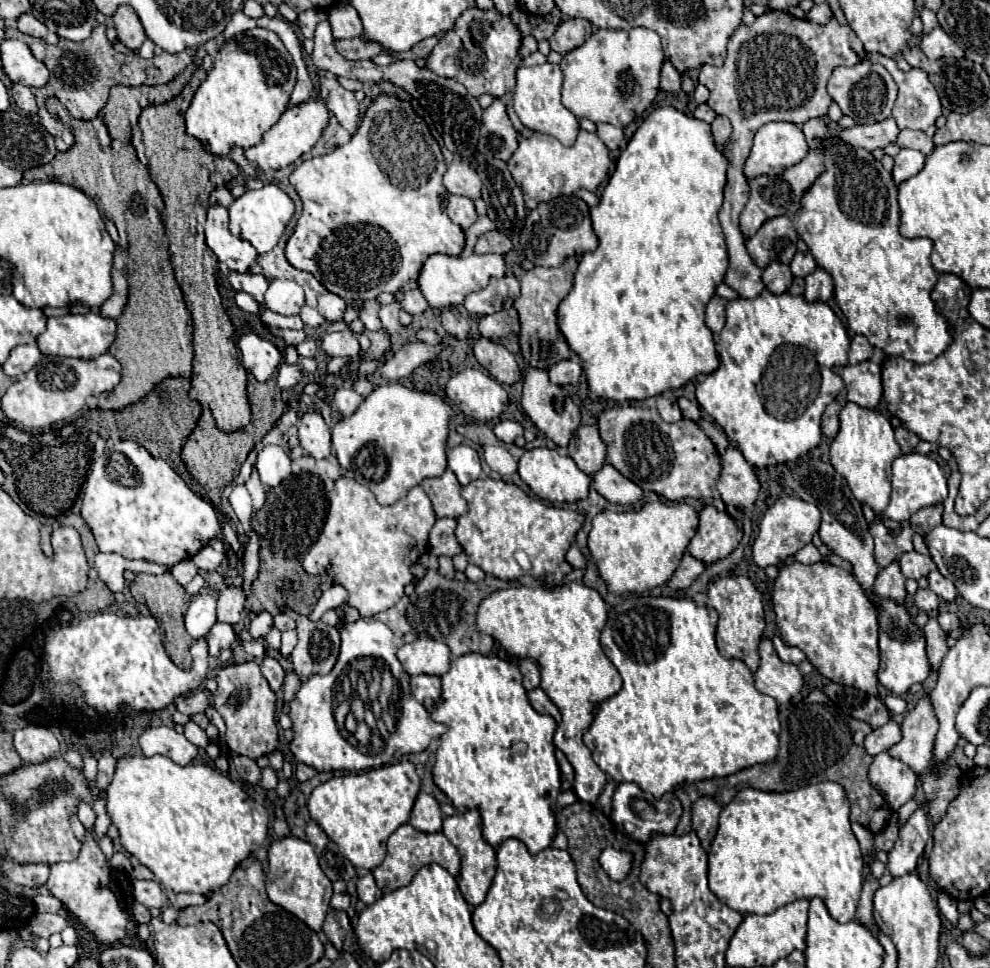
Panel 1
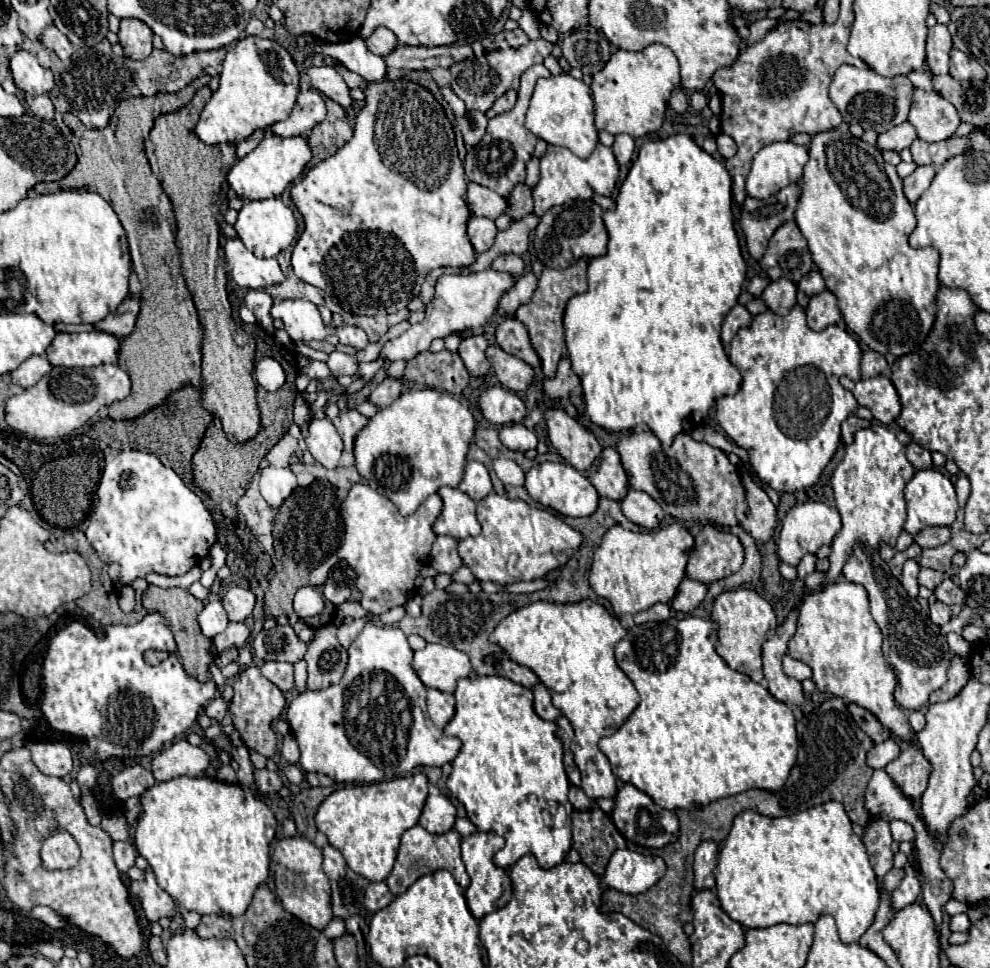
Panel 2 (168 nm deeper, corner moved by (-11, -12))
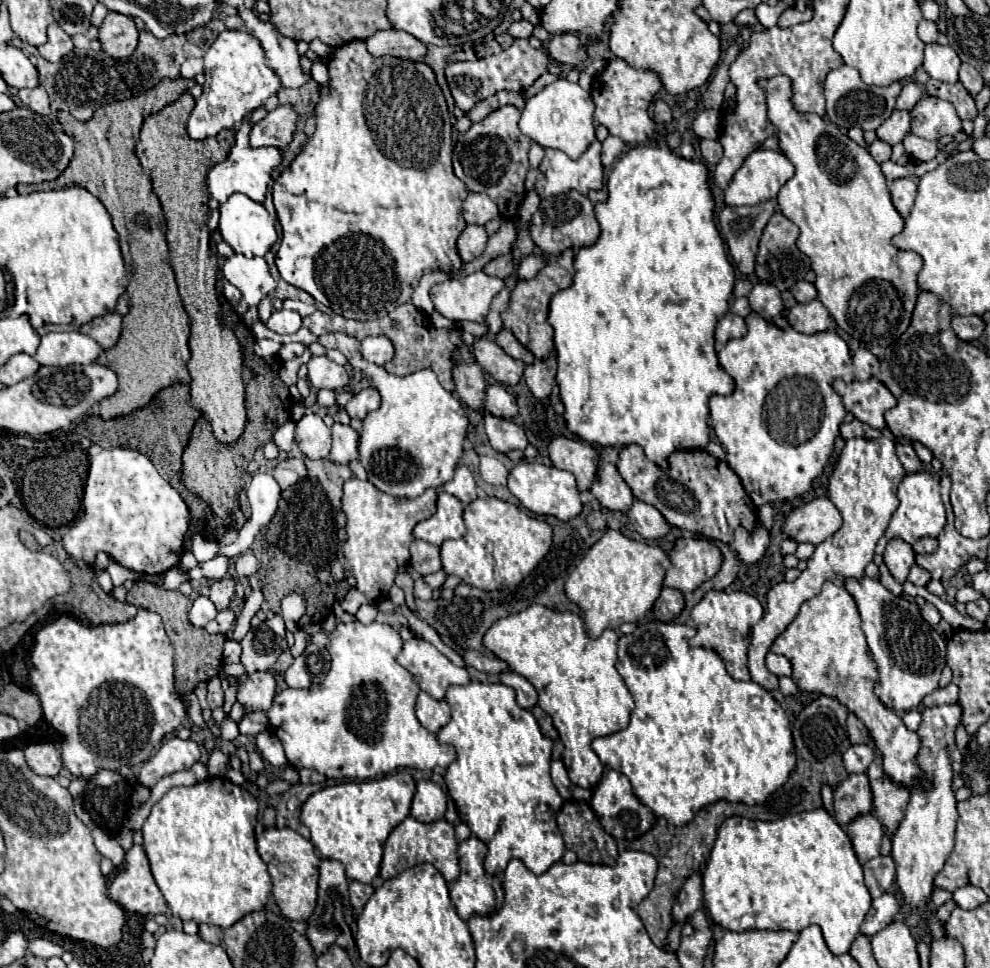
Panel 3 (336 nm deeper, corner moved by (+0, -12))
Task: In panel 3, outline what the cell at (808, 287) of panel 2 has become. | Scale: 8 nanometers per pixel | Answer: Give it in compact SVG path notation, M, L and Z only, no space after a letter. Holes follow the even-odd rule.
M805 280L797 282L797 284L791 288L791 292L793 292L793 296L795 296L795 300L797 300L799 304L805 304L805 302L817 298L817 290L815 290L815 286L813 286L811 282L805 282Z

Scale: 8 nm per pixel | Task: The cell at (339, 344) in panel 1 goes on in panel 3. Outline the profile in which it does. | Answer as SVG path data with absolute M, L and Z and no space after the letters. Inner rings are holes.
M313 356L307 364L309 368L309 374L307 374L307 380L313 388L321 390L321 388L327 388L327 390L335 390L335 392L341 392L345 390L345 386L349 384L349 374L347 370L341 366L341 364L335 364L331 362L327 356Z

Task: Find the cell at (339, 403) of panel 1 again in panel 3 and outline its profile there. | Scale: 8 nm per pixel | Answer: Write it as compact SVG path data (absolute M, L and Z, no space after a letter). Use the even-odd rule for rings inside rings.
M335 422L333 424L333 448L329 454L329 460L335 464L347 466L351 460L357 458L357 444L359 444L359 434L345 424Z

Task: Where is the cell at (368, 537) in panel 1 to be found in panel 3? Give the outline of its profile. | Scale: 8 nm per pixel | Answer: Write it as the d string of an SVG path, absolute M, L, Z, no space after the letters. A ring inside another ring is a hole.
M349 478L345 482L345 494L343 494L343 510L347 514L347 542L343 544L343 550L337 554L337 560L329 566L329 570L321 570L317 574L317 578L321 582L329 580L329 574L335 580L343 580L345 572L351 572L357 578L357 590L367 594L369 602L379 602L379 598L387 598L389 588L393 586L395 574L399 566L407 566L409 564L409 544L413 542L413 528L417 522L427 520L429 516L433 516L433 512L437 510L437 490L429 488L423 496L419 498L395 498L389 496L381 490L377 490L369 480L359 480L359 478Z

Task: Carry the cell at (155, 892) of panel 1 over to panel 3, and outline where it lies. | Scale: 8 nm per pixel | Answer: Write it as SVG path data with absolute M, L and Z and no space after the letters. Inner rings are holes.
M133 846L127 852L125 870L111 882L109 896L113 902L121 904L121 908L143 916L167 912L167 900L153 880L143 846Z

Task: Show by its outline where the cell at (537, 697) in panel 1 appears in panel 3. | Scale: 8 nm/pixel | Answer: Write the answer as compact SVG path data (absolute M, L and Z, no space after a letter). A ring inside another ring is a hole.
M507 670L507 672L501 672L499 674L499 682L505 684L505 686L511 686L517 694L517 704L525 710L531 710L535 704L537 704L537 692L535 688L519 674Z

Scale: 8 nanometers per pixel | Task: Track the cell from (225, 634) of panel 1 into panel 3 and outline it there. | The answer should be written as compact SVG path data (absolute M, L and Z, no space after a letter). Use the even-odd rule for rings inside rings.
M227 608L227 610L221 610L221 612L215 616L217 628L211 628L211 624L209 624L207 630L211 630L211 634L217 634L217 632L229 634L229 632L233 630L233 622L235 622L235 612L233 612L231 608Z

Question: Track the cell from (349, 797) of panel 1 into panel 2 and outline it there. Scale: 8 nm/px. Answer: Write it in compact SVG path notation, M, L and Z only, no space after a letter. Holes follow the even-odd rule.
M422 772L388 782L348 786L332 792L316 812L316 826L338 848L348 866L370 882L384 882L394 866L400 836L418 824L428 796L428 780Z

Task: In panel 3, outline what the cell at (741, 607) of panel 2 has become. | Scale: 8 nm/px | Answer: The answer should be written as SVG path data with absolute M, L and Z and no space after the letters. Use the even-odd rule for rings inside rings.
M711 590L691 610L691 620L693 620L697 632L689 640L689 644L715 650L723 658L731 678L751 680L751 674L749 674L749 668L747 668L747 650L749 650L749 642L751 642L751 630L761 618L763 618L763 606L759 604L757 598L753 598L745 592Z

